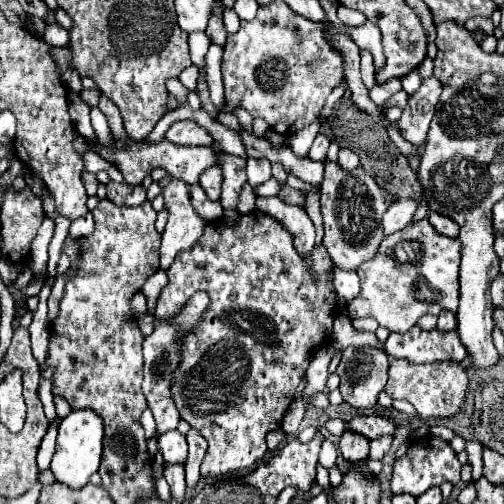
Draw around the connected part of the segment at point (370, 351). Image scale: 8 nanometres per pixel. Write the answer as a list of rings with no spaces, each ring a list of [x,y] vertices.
[[[348,346],[342,350],[342,360],[336,368],[336,374],[340,376],[340,394],[344,402],[348,402],[354,408],[372,408],[378,400],[378,394],[386,386],[388,378],[388,356],[382,348],[372,346]]]

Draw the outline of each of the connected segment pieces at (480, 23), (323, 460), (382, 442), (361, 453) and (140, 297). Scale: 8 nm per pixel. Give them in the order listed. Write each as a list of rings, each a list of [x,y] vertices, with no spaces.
[[[474,18],[474,20],[468,22],[464,28],[466,28],[470,34],[474,34],[476,30],[482,30],[484,36],[492,36],[492,32],[494,32],[492,20],[486,20],[486,18]]]
[[[326,440],[324,444],[322,444],[320,450],[320,464],[324,466],[324,468],[332,468],[332,466],[336,466],[336,446],[330,442],[330,440]]]
[[[380,436],[376,440],[370,440],[370,458],[382,460],[382,456],[388,452],[392,444],[392,436]]]
[[[346,430],[340,438],[340,454],[350,462],[362,462],[368,458],[368,440],[360,434],[352,434],[350,430]]]
[[[142,292],[134,294],[132,300],[130,300],[130,306],[132,306],[132,312],[136,314],[136,318],[144,316],[146,314],[146,296]]]

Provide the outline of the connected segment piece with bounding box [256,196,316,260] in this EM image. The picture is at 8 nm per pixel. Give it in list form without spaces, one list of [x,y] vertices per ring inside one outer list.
[[[268,196],[268,198],[256,198],[256,208],[274,216],[282,226],[294,234],[294,244],[296,250],[300,250],[302,258],[310,258],[312,248],[314,248],[314,224],[308,218],[308,214],[302,208],[288,206],[284,204],[278,196]]]

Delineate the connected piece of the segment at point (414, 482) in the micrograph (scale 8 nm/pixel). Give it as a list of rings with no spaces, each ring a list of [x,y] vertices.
[[[426,434],[426,436],[418,438],[418,440],[410,442],[408,452],[394,462],[390,488],[392,488],[392,494],[418,496],[418,494],[426,492],[432,486],[440,486],[442,482],[458,484],[460,482],[460,470],[462,470],[462,464],[458,462],[456,452],[452,450],[452,446],[448,442],[444,442],[442,438]]]

